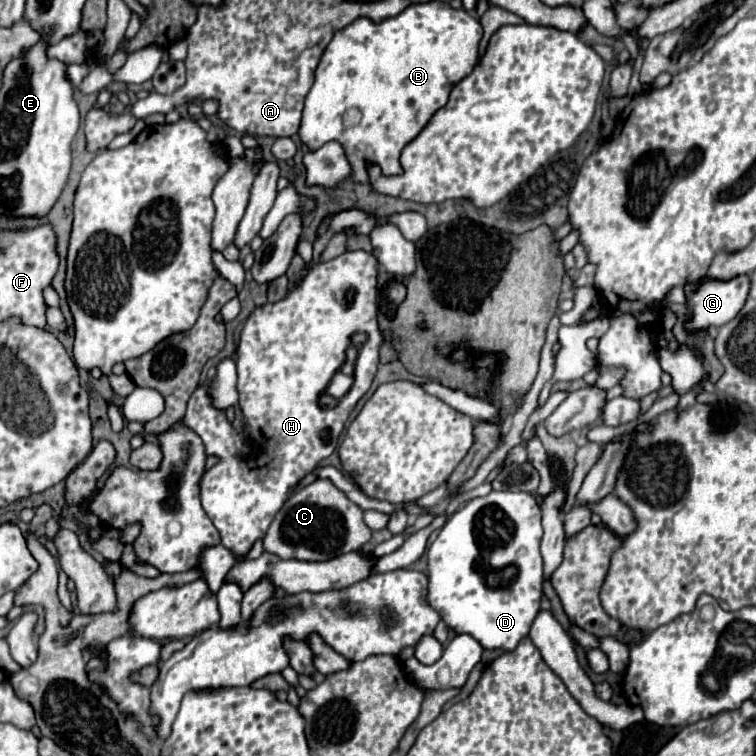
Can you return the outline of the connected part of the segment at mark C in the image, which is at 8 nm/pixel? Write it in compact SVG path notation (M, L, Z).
M316 478L312 484L296 490L284 506L278 510L276 518L272 520L266 536L264 536L264 550L282 558L282 560L330 560L348 552L362 548L372 536L372 530L364 524L364 512L356 504L352 504L342 490L338 490L330 480Z

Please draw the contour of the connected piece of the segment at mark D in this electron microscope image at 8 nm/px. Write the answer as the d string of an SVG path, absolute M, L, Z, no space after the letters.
M490 492L484 498L472 498L464 508L456 510L446 524L442 526L438 538L432 542L430 550L428 550L428 602L432 608L436 608L436 612L440 614L440 618L456 632L456 634L470 634L474 636L482 648L488 650L514 650L522 638L528 636L530 626L540 610L540 598L542 598L542 554L540 554L540 538L542 538L542 524L540 524L540 506L534 500L532 494L528 492Z

